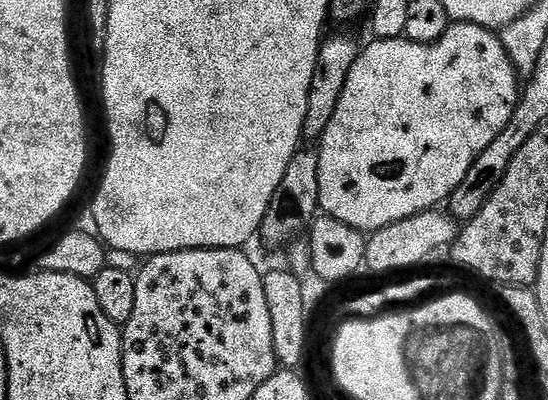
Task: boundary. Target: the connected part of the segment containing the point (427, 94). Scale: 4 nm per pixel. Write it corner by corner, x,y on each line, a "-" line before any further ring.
452,22
447,27
445,36
433,44
417,44
409,42
406,38
394,38
393,40
371,40
368,46
360,49
353,68
349,71
349,80
345,80
345,89
341,91
341,100
337,100
337,112
329,120
329,128
318,139
317,153
317,188
319,189
319,210
326,217
333,220
341,220
341,224
349,224
349,228
357,228
364,236
370,236
376,230
385,228
389,224
397,224
401,220
407,220
409,216
417,216
426,210
442,207
451,193
458,188
461,180
473,168
477,156
501,136
501,132
509,124
515,107
519,105
521,97
521,78
515,72
515,65
509,60
509,56
503,47
503,41
494,30
487,30
484,26
469,24
468,22

